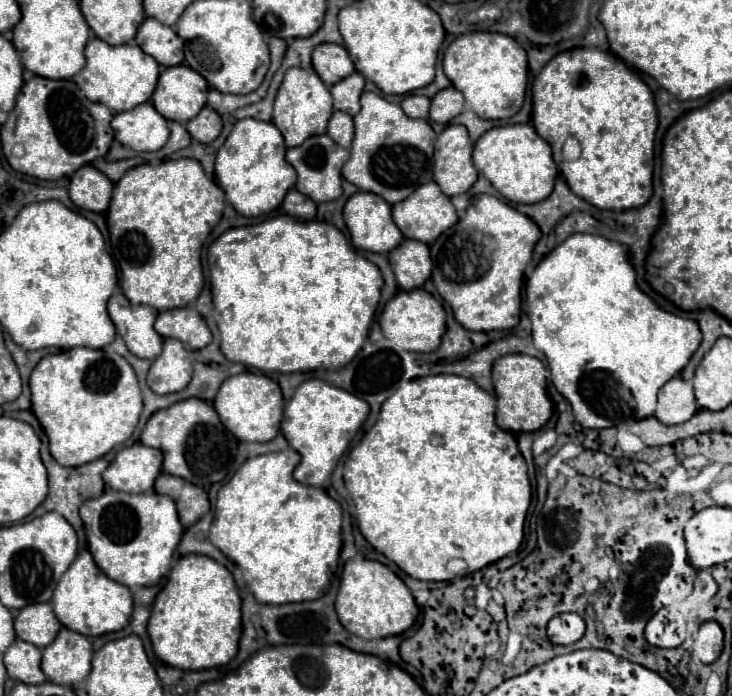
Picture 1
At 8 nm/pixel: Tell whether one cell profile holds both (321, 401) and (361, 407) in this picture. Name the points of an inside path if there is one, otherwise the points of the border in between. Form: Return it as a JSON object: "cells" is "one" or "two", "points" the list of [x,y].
{"cells":"one","points":[[321,397],[331,392]]}

